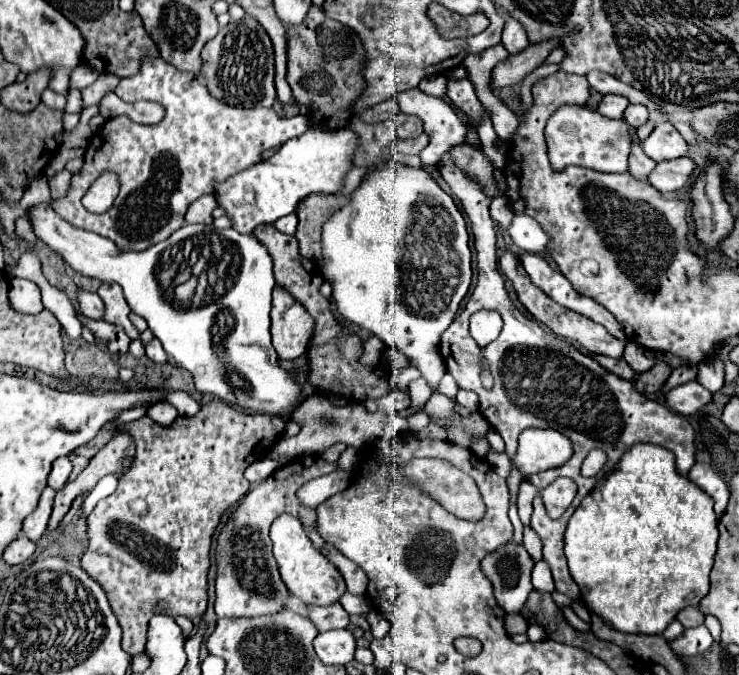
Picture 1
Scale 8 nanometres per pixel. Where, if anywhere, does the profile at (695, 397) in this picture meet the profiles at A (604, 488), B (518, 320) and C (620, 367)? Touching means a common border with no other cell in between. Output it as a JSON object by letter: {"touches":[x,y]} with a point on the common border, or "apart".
{"A":"apart","B":{"touches":[673,410]},"C":"apart"}

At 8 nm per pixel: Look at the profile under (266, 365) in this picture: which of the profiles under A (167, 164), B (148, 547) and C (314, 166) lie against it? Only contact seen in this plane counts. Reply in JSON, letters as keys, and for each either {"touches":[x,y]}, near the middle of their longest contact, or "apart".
{"A":{"touches":[102,235]},"B":{"touches":[249,410]},"C":{"touches":[241,232]}}

